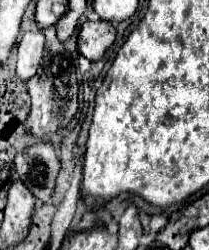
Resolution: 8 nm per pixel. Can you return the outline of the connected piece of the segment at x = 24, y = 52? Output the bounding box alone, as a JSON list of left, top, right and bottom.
[16,30,44,82]

